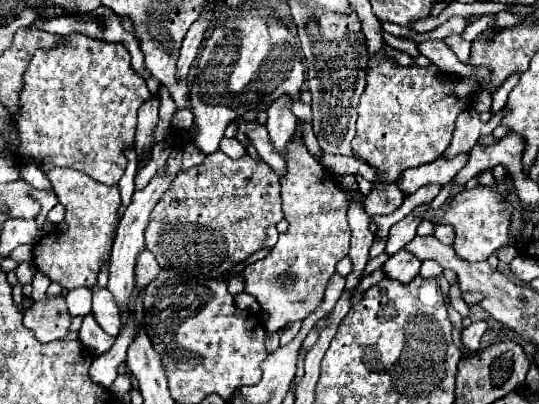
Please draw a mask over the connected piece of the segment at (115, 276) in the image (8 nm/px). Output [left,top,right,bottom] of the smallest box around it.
[109,150,183,306]

